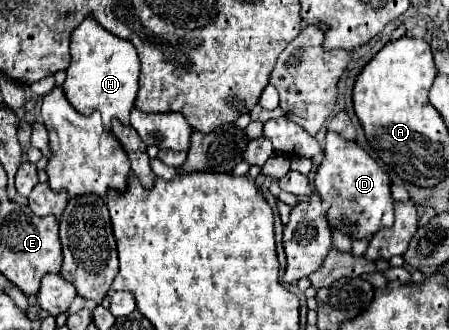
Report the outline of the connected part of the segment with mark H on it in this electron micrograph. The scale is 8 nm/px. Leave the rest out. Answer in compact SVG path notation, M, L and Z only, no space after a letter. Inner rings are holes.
M85 18L71 34L71 64L67 68L63 90L77 112L91 114L93 110L99 110L103 126L109 130L113 118L129 124L129 114L137 96L139 68L137 50L129 40L103 30L93 18Z

